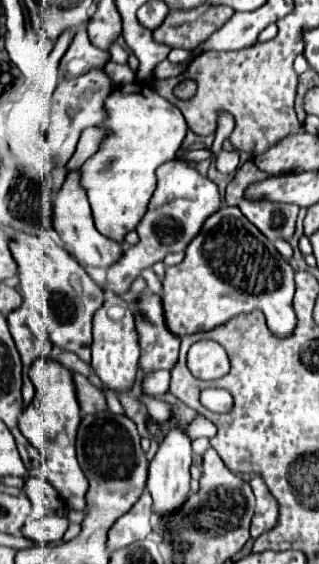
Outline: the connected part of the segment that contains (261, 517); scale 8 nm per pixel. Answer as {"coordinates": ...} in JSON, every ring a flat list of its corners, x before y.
{"coordinates":[[253,478,251,488,257,496,257,506,255,506,255,516,251,522,251,536,259,538,263,532,273,530,277,516,279,516,279,508,277,508,277,500,273,498,273,494,269,492,269,488,265,486,263,478]]}

